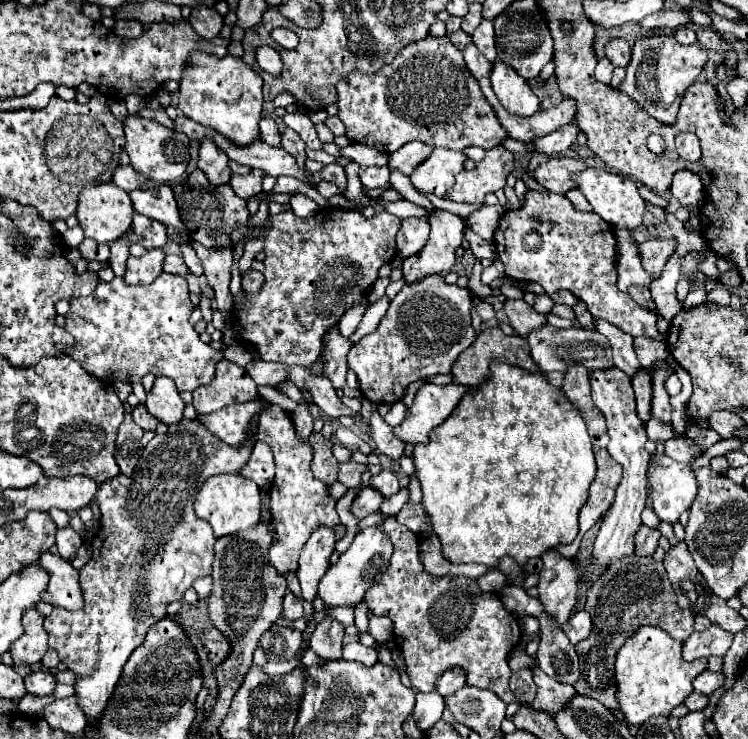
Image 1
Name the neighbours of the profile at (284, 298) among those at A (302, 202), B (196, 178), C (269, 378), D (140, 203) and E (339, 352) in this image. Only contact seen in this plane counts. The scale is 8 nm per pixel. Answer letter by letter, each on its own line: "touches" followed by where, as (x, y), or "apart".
A: touches (303, 216)
B: touches (234, 230)
C: touches (272, 360)
D: apart
E: touches (324, 338)

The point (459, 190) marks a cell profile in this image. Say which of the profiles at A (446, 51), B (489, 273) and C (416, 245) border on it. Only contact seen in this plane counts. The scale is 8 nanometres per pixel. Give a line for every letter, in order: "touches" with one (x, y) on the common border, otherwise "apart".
A: touches (493, 147)
B: apart
C: apart

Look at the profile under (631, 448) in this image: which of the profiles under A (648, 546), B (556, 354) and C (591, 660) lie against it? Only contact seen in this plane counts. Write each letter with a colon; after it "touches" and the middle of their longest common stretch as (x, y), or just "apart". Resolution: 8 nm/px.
A: touches (634, 537)
B: touches (602, 369)
C: touches (617, 559)

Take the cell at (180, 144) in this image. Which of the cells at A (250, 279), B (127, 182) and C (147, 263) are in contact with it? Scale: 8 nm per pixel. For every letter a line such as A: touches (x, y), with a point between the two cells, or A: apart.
A: apart
B: touches (138, 172)
C: apart

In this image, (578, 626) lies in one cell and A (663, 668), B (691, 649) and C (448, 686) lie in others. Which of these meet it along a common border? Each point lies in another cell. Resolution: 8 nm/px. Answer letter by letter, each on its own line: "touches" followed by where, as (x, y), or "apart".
A: apart
B: apart
C: apart

